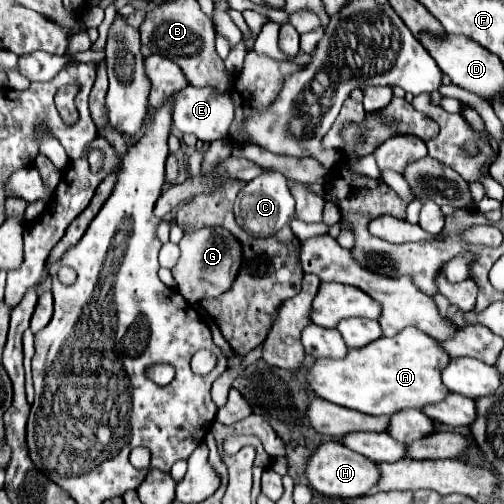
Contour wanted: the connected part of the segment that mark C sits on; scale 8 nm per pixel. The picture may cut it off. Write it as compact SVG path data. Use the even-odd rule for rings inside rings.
M268 169L256 179L248 181L236 199L234 213L236 213L238 225L244 227L244 231L248 231L250 235L256 235L256 237L274 235L290 221L290 215L294 213L294 199L288 187L288 179L280 171Z

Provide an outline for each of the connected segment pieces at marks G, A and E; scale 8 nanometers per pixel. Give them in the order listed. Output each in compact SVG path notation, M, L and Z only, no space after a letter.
M204 227L190 231L180 241L180 259L172 267L172 275L178 283L178 291L186 301L202 301L206 297L218 297L228 291L242 267L242 247L238 239L224 227Z
M406 327L404 331L400 331L394 337L380 337L368 345L364 345L362 349L350 349L346 353L346 357L342 359L316 359L314 365L306 371L306 385L322 399L360 411L360 413L368 413L368 415L392 415L400 409L422 409L428 403L438 403L446 397L448 389L444 387L442 379L440 379L440 371L444 369L444 365L450 361L448 355L444 355L446 351L436 343L436 339L428 337L426 333L414 329L414 327Z
M186 87L176 95L174 105L174 125L180 133L192 133L200 141L216 141L228 137L228 127L234 117L234 107L228 93L218 93L212 87Z

